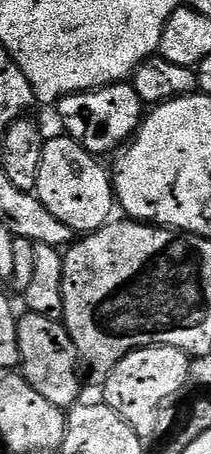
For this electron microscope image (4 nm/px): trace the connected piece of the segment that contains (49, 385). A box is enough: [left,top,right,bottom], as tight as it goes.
[17,312,82,408]

